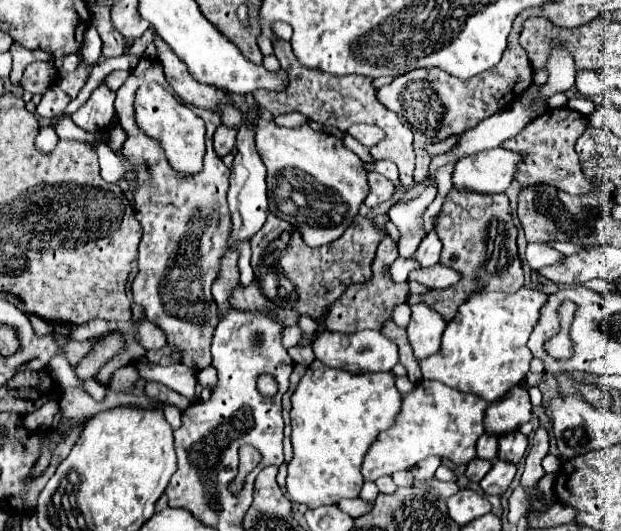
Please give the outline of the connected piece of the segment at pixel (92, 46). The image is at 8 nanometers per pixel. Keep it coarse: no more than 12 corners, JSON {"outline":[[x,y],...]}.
{"outline":[[93,25],[85,33],[81,53],[95,65],[101,57],[101,37]]}

